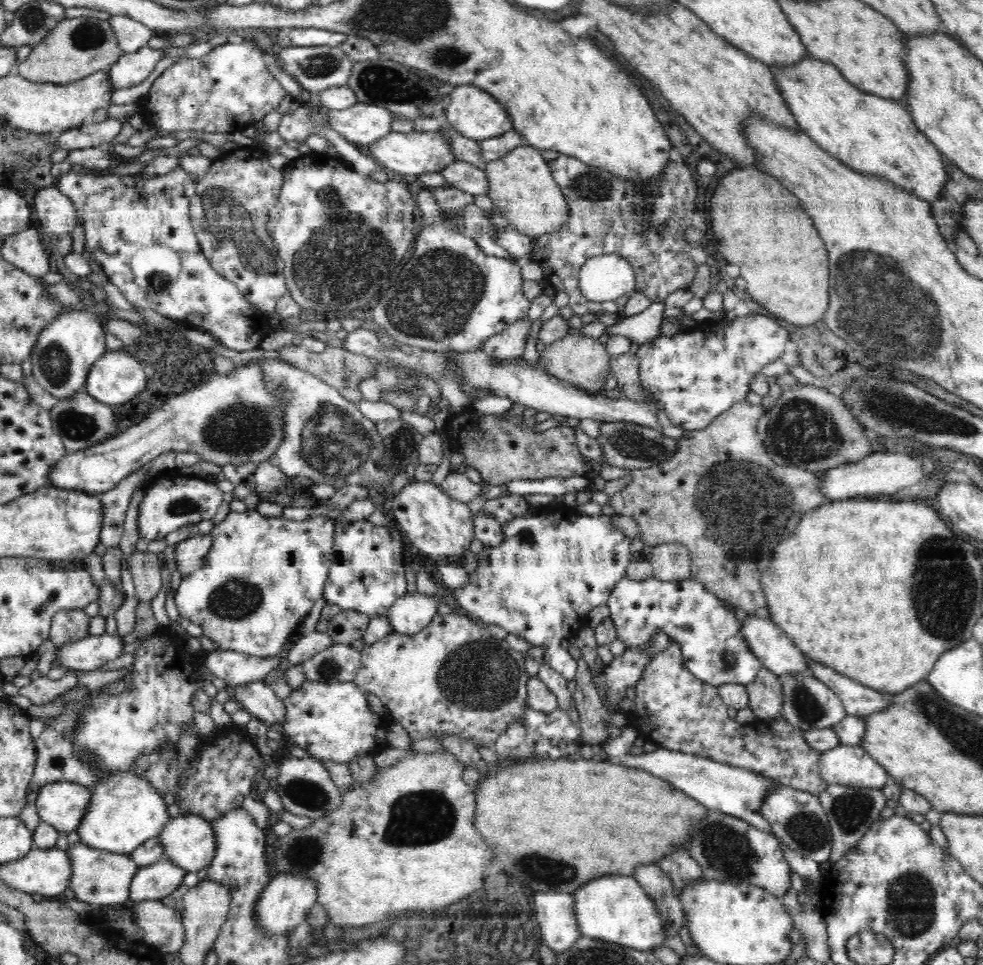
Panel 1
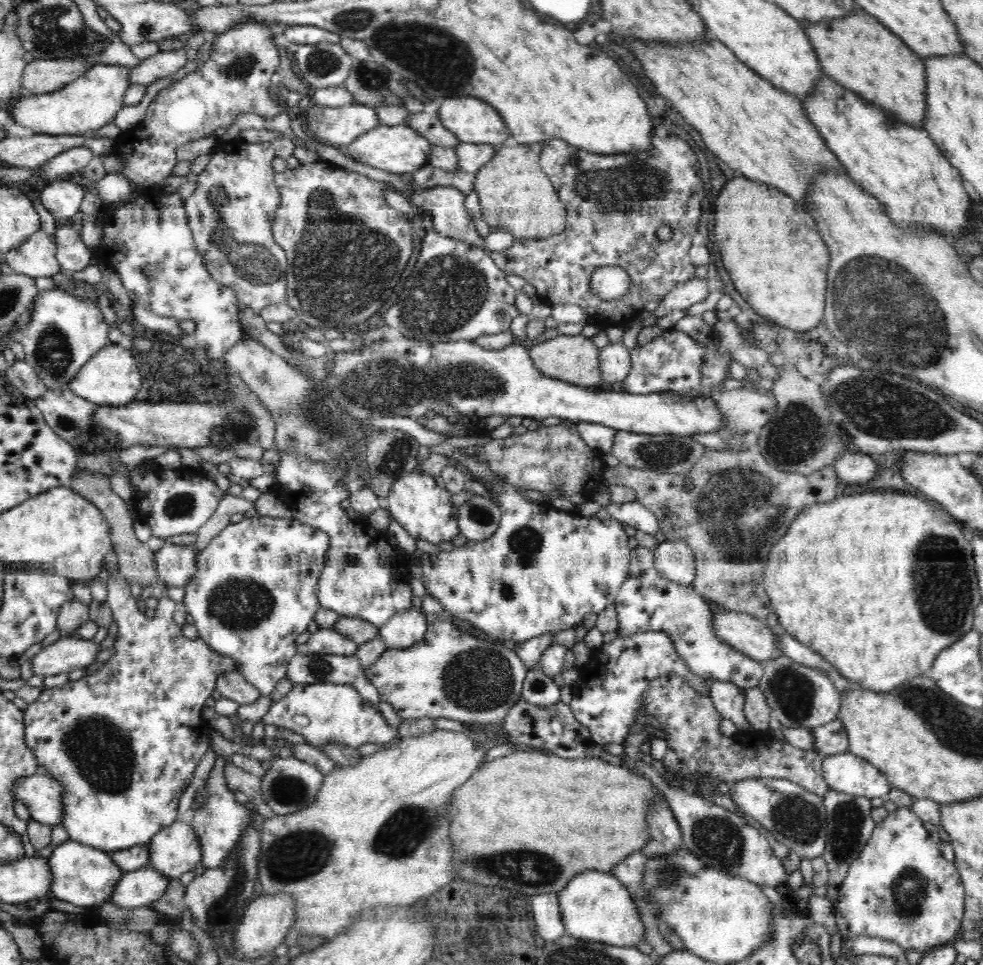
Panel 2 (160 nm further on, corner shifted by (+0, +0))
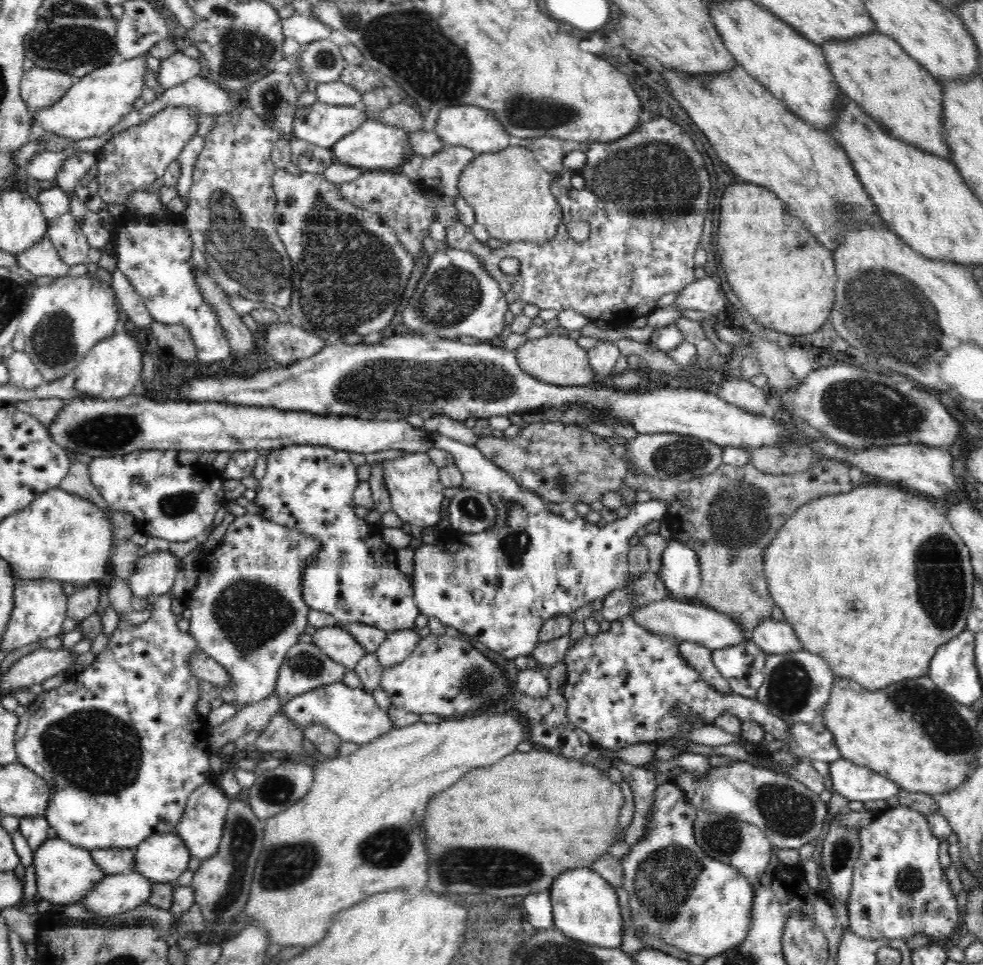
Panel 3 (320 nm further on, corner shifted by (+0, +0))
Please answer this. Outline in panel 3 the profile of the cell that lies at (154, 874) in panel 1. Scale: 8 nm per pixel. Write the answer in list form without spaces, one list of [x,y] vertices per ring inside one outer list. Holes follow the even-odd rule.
[[[134,869],[105,875],[78,903],[96,916],[116,916],[145,904],[152,894],[153,883]]]

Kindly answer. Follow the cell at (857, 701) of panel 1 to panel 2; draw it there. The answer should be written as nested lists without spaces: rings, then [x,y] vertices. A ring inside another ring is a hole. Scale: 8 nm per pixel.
[[[786,632],[782,637],[779,637],[779,640],[781,640],[780,653],[783,656],[792,658],[794,661],[808,667],[823,670],[823,674],[826,674],[833,681],[835,688],[840,692],[852,690],[848,680],[844,676],[840,676],[837,670],[826,663],[826,660],[820,658],[820,654],[814,652],[812,648],[801,644],[796,638],[793,638],[791,634],[786,634]]]

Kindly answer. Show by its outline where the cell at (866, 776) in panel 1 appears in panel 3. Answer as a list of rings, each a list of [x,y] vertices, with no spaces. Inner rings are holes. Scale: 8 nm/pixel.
[[[836,760],[829,764],[833,789],[848,800],[888,800],[893,802],[901,789],[896,782],[850,760]]]

